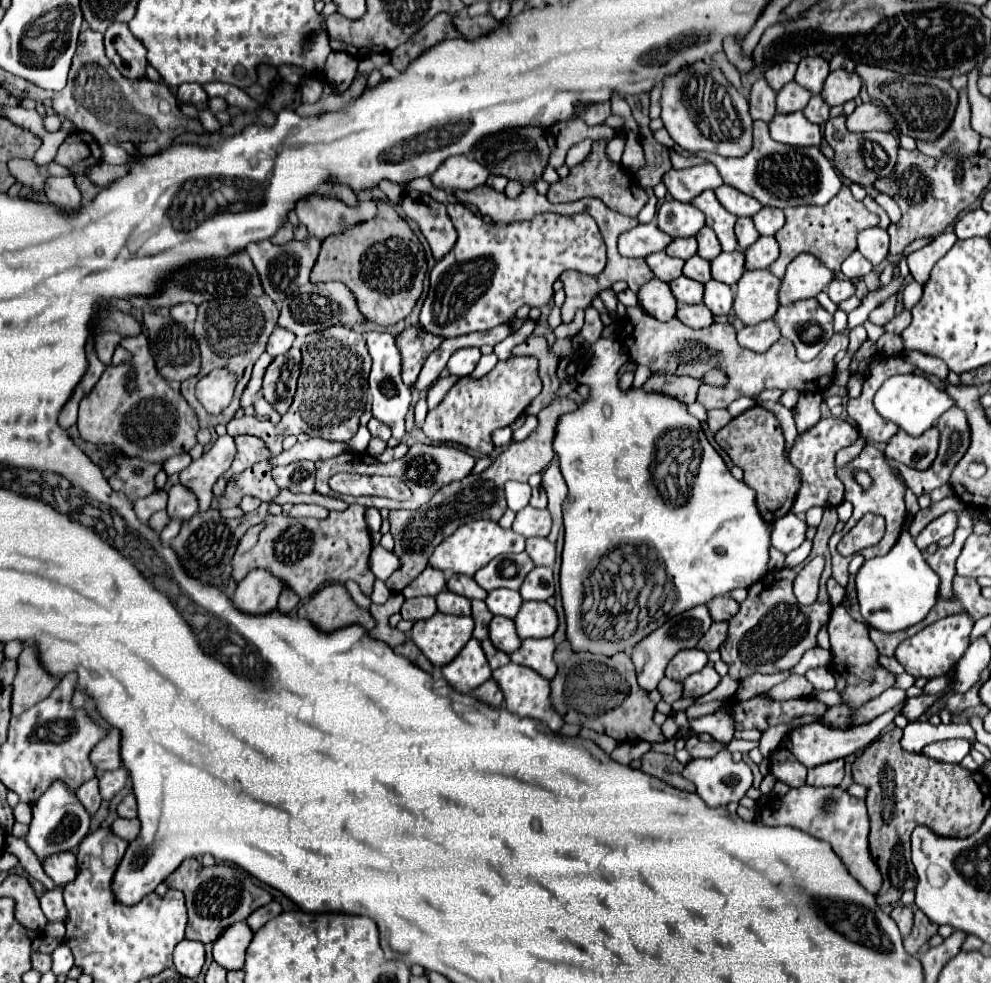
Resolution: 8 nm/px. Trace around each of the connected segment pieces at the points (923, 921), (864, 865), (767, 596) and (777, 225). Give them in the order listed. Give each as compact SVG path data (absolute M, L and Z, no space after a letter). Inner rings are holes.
M917 911L917 913L915 913L915 925L913 925L911 933L909 933L907 937L903 937L905 951L907 951L909 955L915 955L915 953L919 951L919 947L925 945L925 943L931 939L931 935L935 935L935 933L937 933L937 925L931 923L925 913Z
M803 785L799 789L791 789L785 797L773 797L763 809L759 821L763 825L789 825L801 829L821 841L827 841L837 857L843 861L845 869L869 891L875 893L881 885L879 869L875 869L871 855L867 855L867 835L869 835L869 817L863 799L851 797L841 787L827 789L811 789Z
M825 509L823 519L817 527L817 535L813 539L813 549L807 561L811 561L815 555L825 557L825 571L821 577L821 597L813 605L801 605L797 607L797 597L793 595L793 579L801 571L803 565L793 569L773 569L763 579L753 583L749 587L747 599L739 605L739 611L735 617L731 617L727 639L719 647L721 659L729 665L729 675L733 679L743 679L751 673L777 673L795 667L803 653L807 649L817 647L817 633L823 625L827 625L831 617L831 601L829 593L825 589L825 581L831 577L831 557L827 549L827 541L835 531L837 525L837 509ZM799 611L799 613L797 613Z
M763 207L755 217L755 227L761 235L775 235L785 225L785 215L781 209L775 207Z

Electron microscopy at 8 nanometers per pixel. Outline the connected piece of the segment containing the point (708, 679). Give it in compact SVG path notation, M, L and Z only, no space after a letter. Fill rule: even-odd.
M707 665L683 681L683 687L685 687L683 697L701 697L701 695L713 691L719 681L721 681L719 673L711 665Z

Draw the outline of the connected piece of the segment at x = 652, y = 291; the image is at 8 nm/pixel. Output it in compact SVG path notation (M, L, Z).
M651 279L647 285L643 285L637 297L639 305L659 321L673 319L677 313L677 299L673 297L669 285L659 279Z

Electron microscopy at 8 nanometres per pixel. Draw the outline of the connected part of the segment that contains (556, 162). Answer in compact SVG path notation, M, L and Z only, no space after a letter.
M575 119L569 125L553 125L551 129L545 131L545 137L547 137L547 143L551 145L551 161L549 161L549 165L553 169L559 169L565 163L567 151L575 143L579 143L579 141L583 141L587 137L593 139L593 141L599 141L599 139L609 141L609 139L615 137L615 129L611 129L607 125L589 127L581 119Z

